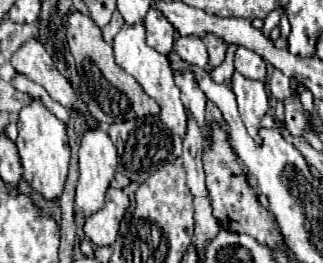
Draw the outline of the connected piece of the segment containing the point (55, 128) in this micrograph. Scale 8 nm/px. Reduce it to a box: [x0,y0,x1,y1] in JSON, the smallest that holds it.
[17,101,69,201]

